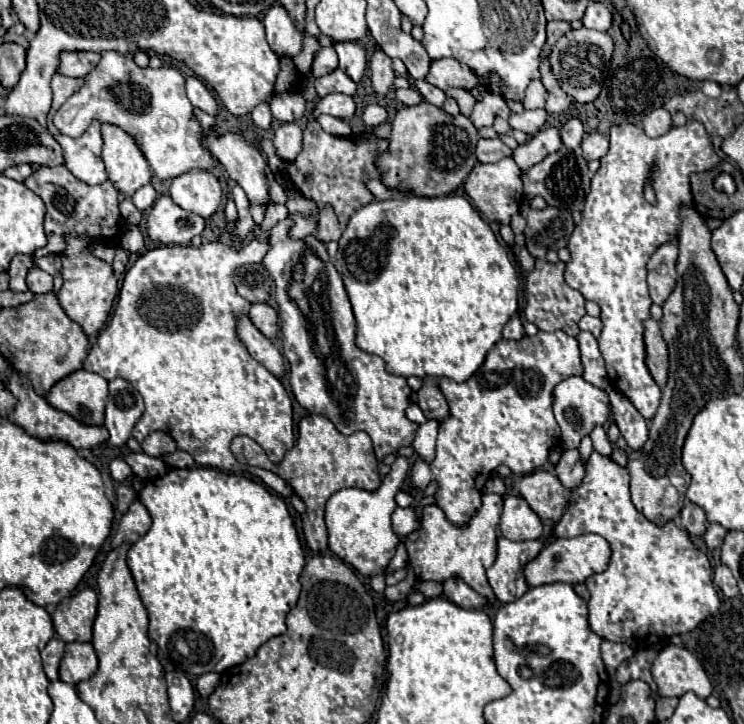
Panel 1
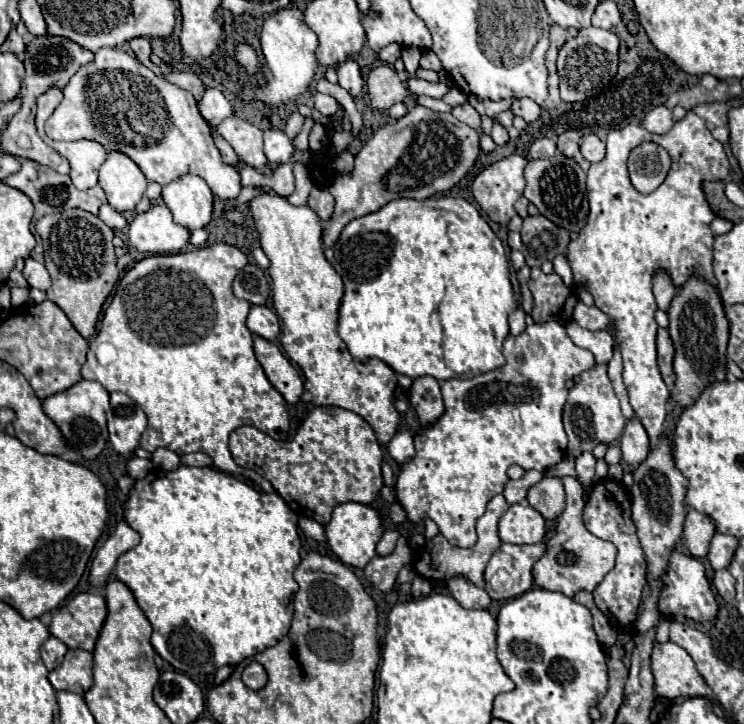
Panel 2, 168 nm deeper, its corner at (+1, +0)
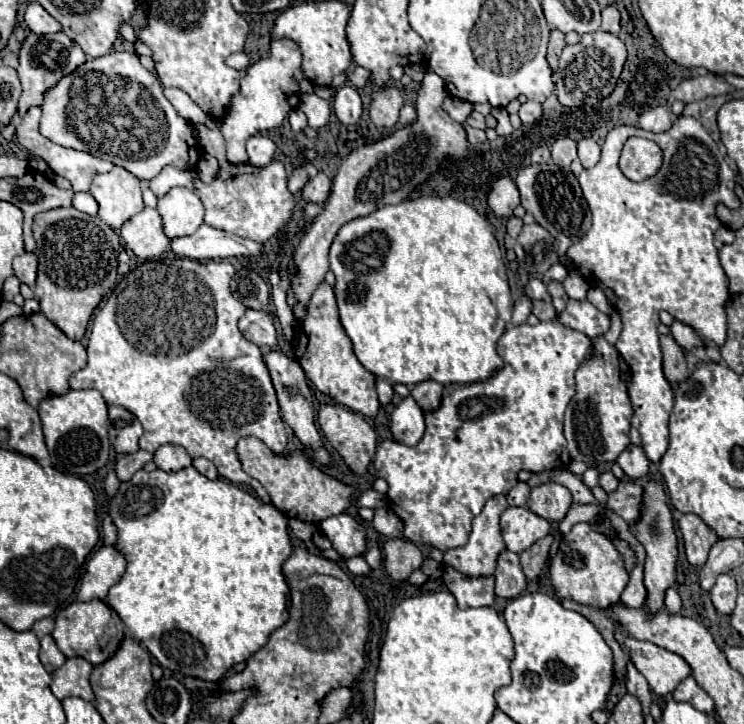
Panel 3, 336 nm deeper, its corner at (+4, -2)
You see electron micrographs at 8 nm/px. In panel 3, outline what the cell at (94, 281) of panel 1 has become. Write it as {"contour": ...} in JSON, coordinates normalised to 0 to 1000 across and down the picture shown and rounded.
{"contour":[[[98,286],[58,291],[47,300],[44,322],[50,330],[47,352],[52,355],[47,413],[55,421],[55,432],[93,468],[109,471],[125,427],[157,388],[160,325],[133,300],[109,294]]]}

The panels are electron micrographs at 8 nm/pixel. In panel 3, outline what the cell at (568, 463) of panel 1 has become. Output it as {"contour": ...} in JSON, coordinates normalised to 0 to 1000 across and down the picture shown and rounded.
{"contour":[[[776,722],[765,733],[762,744],[754,750],[754,764],[741,772],[738,794],[751,825],[767,825],[805,841],[816,841],[819,836],[829,833],[832,822],[845,805],[837,767],[829,761],[821,744],[800,736],[789,722]]]}

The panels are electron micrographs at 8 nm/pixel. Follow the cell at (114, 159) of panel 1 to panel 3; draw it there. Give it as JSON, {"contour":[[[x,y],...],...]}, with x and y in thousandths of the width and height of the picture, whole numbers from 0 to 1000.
{"contour":[[[155,231],[147,239],[130,242],[120,267],[133,280],[130,300],[157,319],[171,302],[184,297],[192,283],[190,247],[165,231]]]}

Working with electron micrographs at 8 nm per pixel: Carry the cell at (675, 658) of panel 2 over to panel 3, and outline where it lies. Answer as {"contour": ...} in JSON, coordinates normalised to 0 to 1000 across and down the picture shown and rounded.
{"contour":[[[840,880],[837,885],[848,916],[856,927],[870,938],[872,949],[883,960],[902,960],[907,949],[929,932],[929,921],[921,916],[918,907],[883,894],[872,885],[859,885],[853,880]]]}

